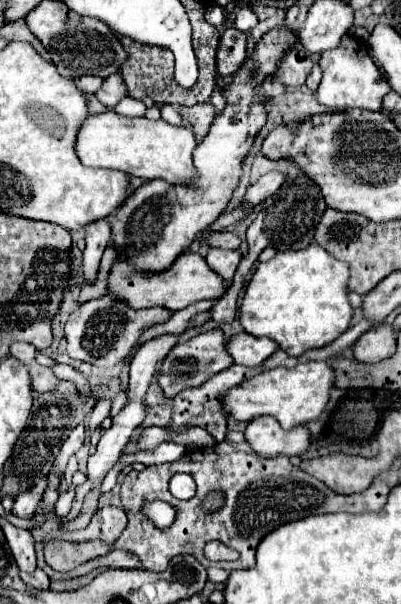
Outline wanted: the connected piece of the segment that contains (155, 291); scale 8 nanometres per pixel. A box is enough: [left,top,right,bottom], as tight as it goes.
[107,250,225,312]

